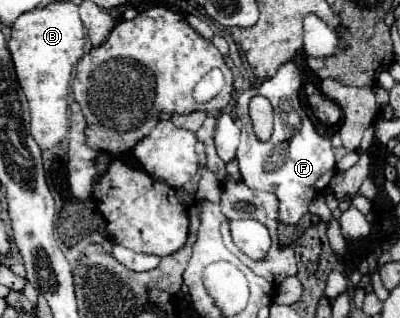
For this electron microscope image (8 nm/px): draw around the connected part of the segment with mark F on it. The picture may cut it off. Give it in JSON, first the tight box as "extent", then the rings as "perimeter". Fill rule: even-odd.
{"extent":[236,62,336,224],"perimeter":[[[286,62],[278,68],[276,76],[264,80],[258,88],[242,92],[236,102],[236,118],[242,124],[242,138],[236,154],[240,176],[248,188],[276,194],[276,198],[280,200],[278,218],[286,224],[300,222],[300,218],[308,212],[312,198],[330,184],[330,178],[336,172],[336,158],[332,152],[330,137],[318,134],[310,118],[306,116],[300,104],[300,86],[300,70],[294,66],[294,62]],[[256,94],[266,96],[274,108],[274,134],[268,142],[256,140],[248,116],[248,102]]]}

